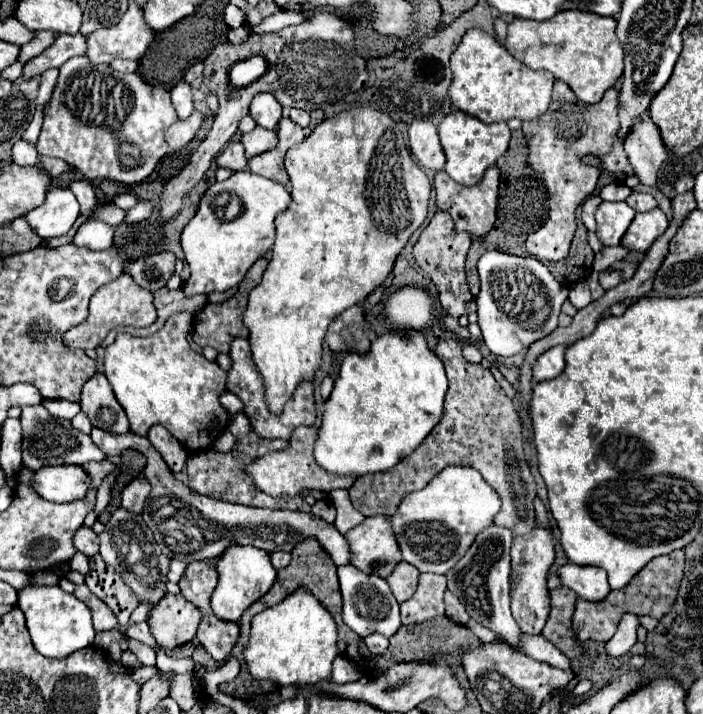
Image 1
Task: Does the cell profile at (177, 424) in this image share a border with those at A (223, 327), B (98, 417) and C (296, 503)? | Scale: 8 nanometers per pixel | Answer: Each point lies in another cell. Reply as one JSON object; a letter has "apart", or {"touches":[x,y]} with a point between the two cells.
{"A":{"touches":[191,325]},"B":{"touches":[117,400]},"C":{"touches":[200,450]}}

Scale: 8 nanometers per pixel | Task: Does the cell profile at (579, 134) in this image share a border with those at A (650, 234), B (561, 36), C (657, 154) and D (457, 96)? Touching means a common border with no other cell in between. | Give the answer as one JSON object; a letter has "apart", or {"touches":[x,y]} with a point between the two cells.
{"A":"apart","B":{"touches":[577,96]},"C":{"touches":[627,158]},"D":{"touches":[545,110]}}

